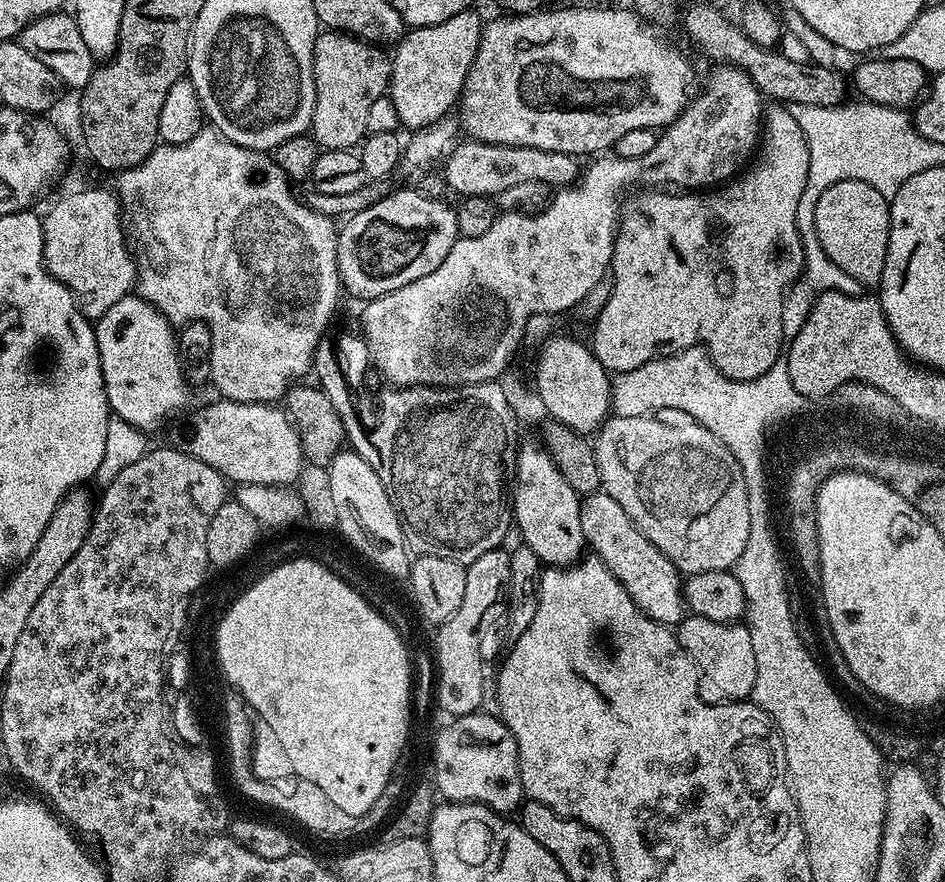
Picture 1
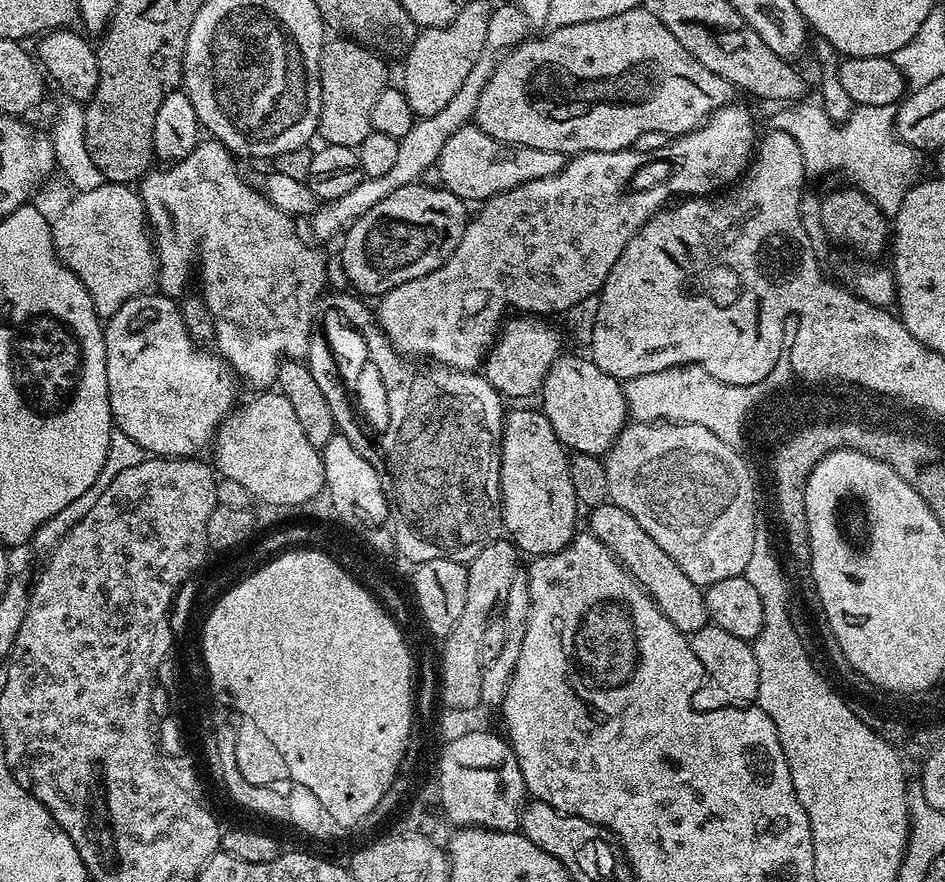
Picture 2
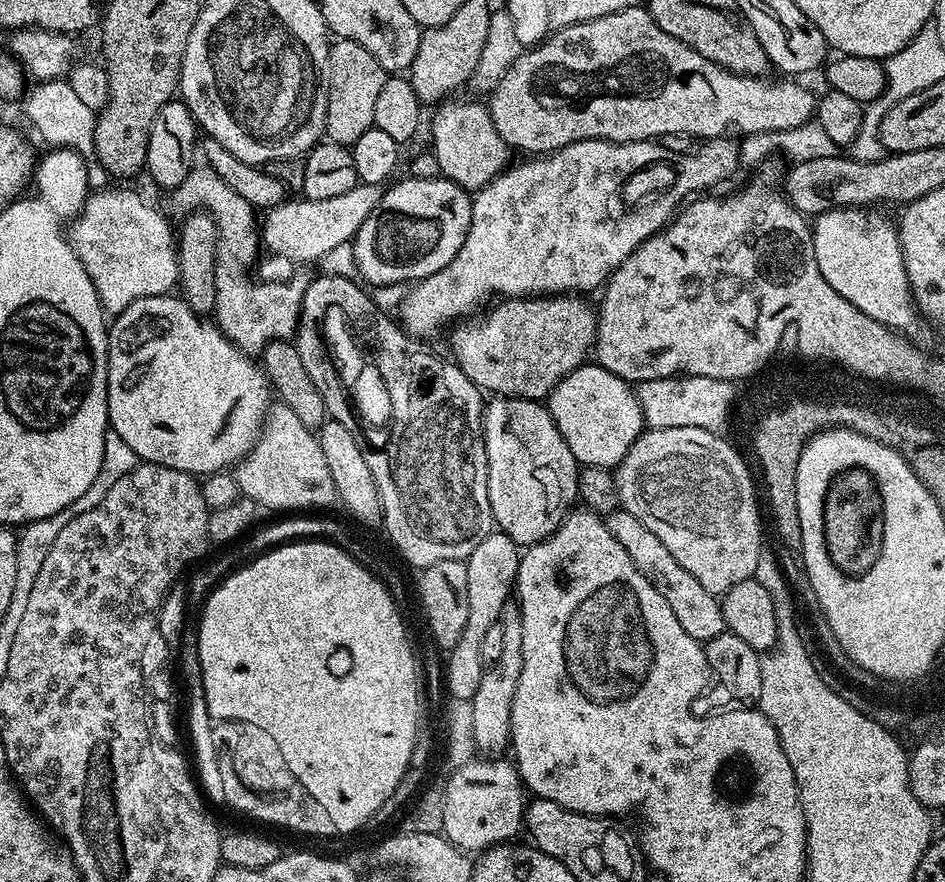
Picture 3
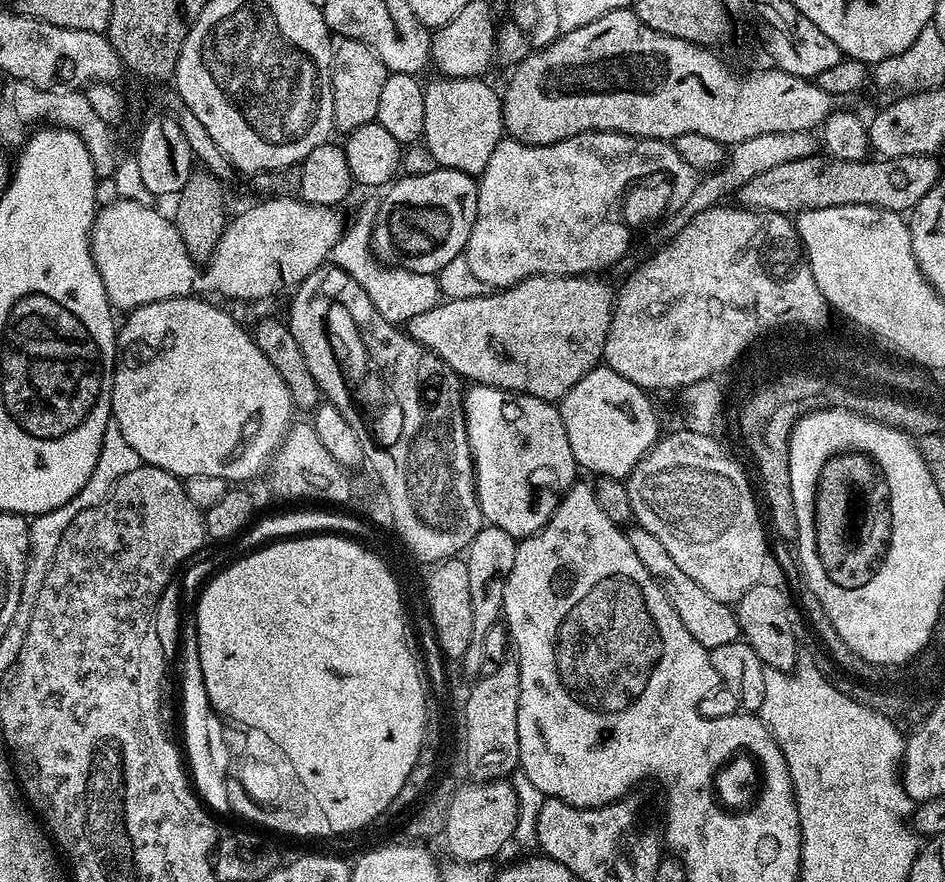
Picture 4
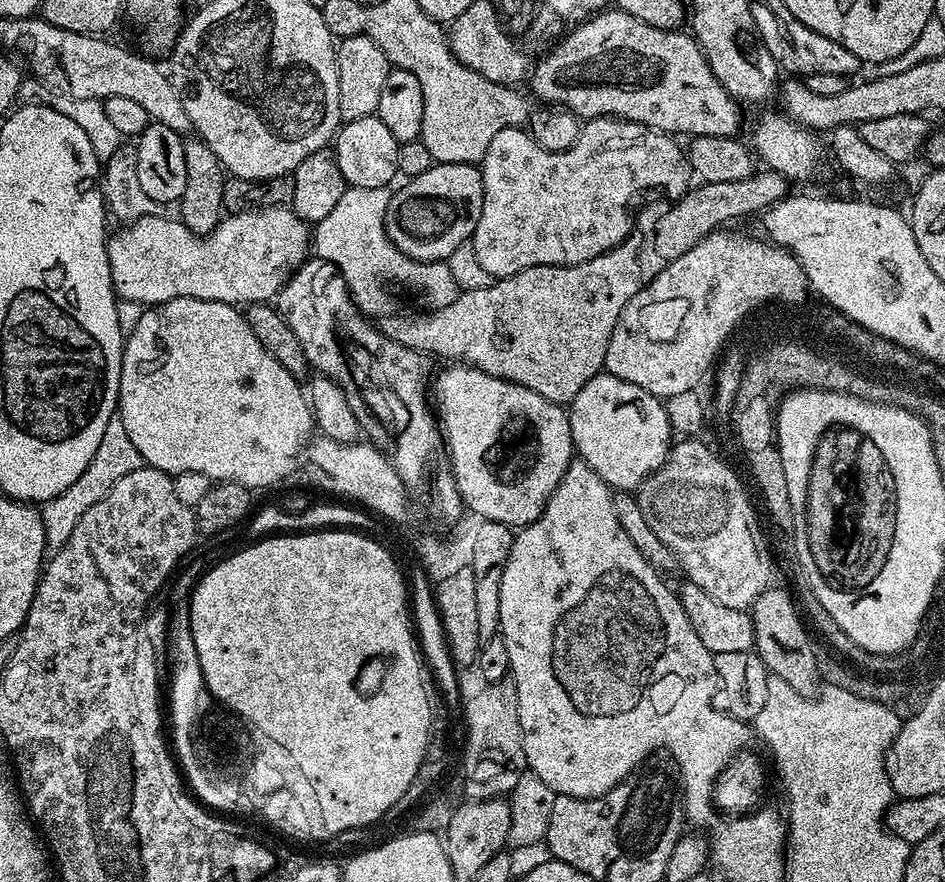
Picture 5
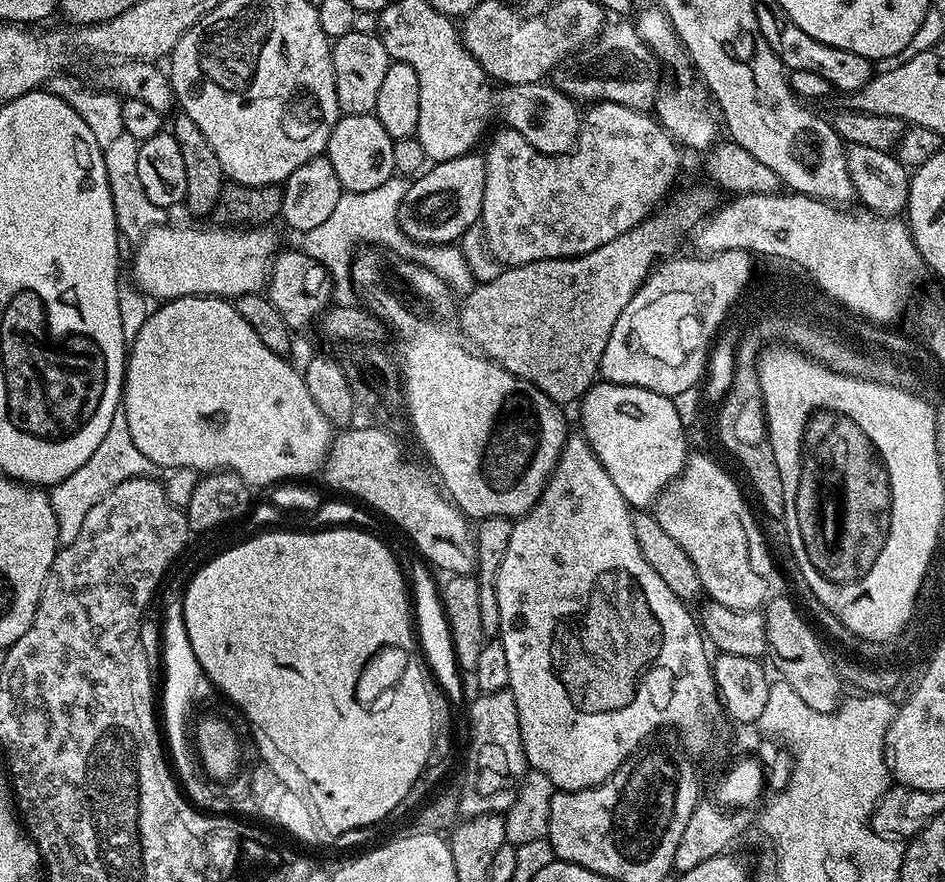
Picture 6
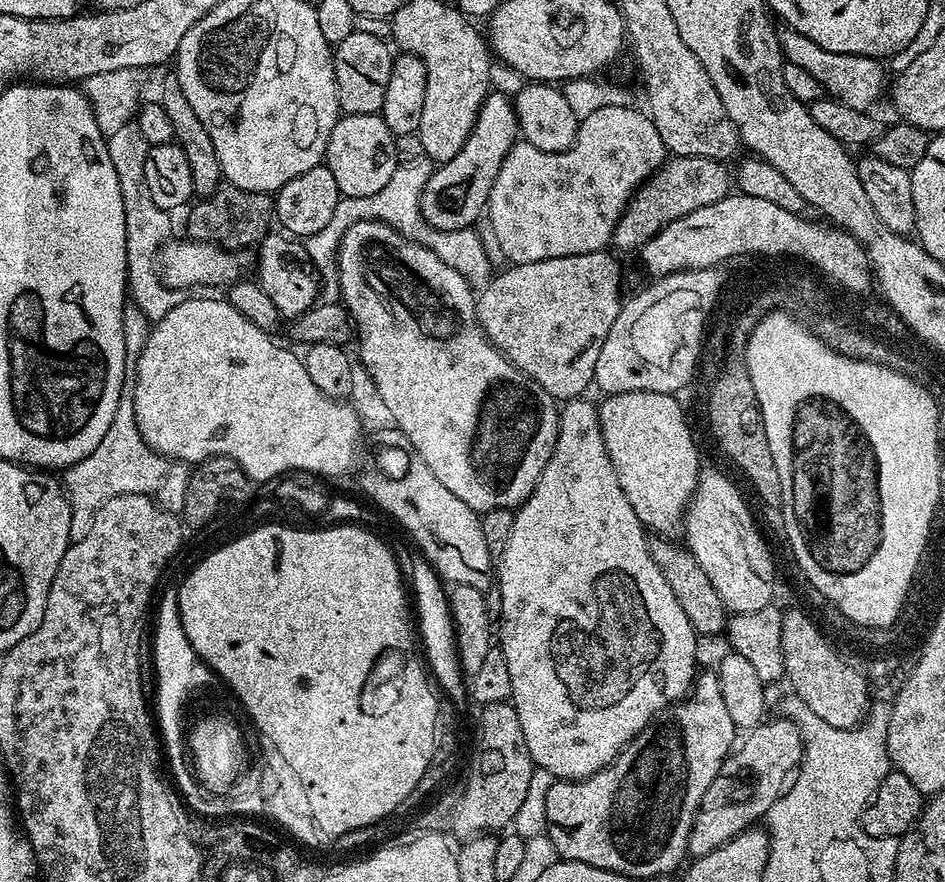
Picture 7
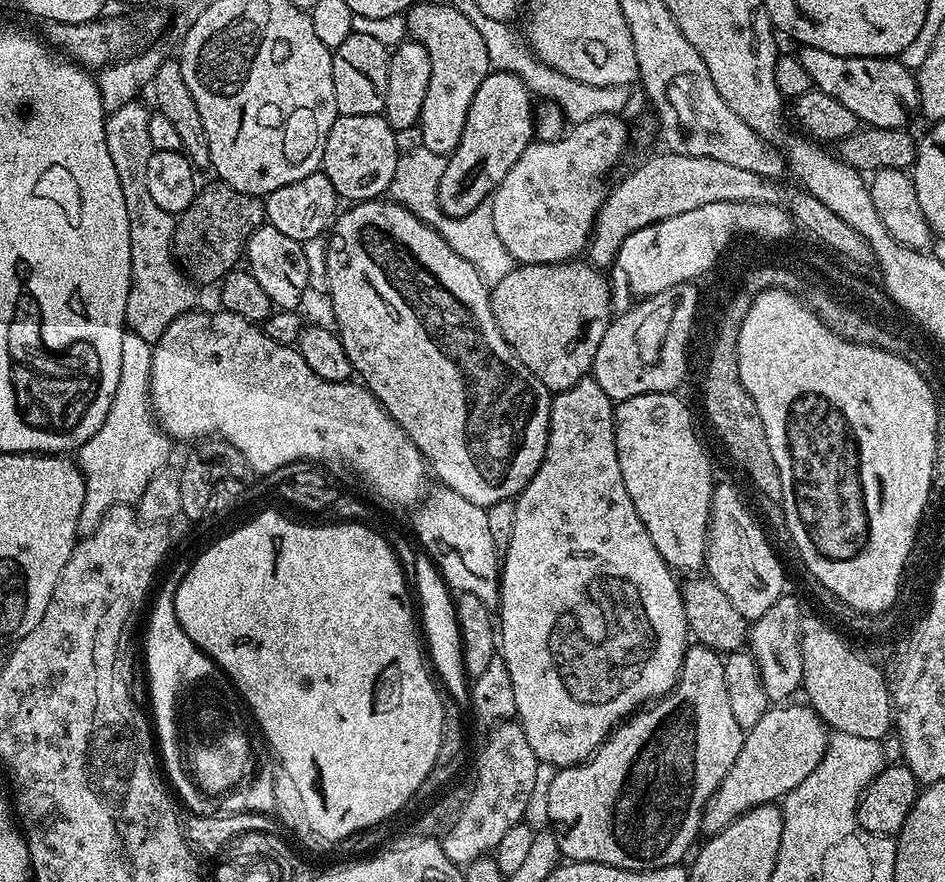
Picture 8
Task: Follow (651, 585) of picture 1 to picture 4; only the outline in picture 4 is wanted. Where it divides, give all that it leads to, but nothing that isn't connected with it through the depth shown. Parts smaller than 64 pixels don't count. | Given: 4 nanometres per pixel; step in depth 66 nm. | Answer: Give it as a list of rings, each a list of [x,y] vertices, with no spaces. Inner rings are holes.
[[[632,526],[627,529],[627,533],[630,546],[634,546],[634,554],[638,554],[642,566],[646,566],[648,573],[659,582],[660,589],[666,594],[670,606],[674,606],[678,618],[682,618],[682,626],[686,626],[686,630],[694,634],[694,642],[711,650],[741,639],[733,605],[718,602],[718,598],[710,598],[710,594],[706,594],[706,590],[702,590],[702,586],[694,582],[694,578],[689,578],[683,570],[678,570],[674,558],[666,554],[662,542],[658,542],[658,538],[650,534],[650,530]]]

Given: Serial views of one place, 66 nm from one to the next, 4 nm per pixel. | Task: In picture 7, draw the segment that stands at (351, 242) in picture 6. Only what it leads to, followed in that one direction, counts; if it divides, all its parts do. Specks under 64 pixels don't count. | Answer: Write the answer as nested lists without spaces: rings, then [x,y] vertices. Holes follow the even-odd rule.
[[[423,158],[408,162],[397,163],[394,174],[390,174],[390,182],[378,190],[378,194],[366,198],[343,197],[334,206],[334,214],[318,234],[307,237],[303,241],[304,249],[308,252],[308,259],[312,261],[313,269],[318,277],[318,296],[323,303],[339,304],[340,299],[340,275],[336,269],[336,253],[340,250],[340,243],[350,226],[354,226],[359,220],[377,220],[395,228],[401,235],[413,240],[416,244],[430,249],[446,266],[450,266],[466,278],[466,282],[473,290],[485,288],[492,281],[494,267],[480,236],[475,227],[459,228],[456,232],[438,232],[424,221],[424,215],[420,213],[420,199],[426,182],[432,177],[434,171],[433,161]]]

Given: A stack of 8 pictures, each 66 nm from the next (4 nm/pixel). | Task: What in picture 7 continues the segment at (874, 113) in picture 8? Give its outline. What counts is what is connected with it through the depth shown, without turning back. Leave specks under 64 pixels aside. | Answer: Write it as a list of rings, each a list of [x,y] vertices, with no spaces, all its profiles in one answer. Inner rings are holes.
[[[784,30],[779,33],[778,36],[780,42],[781,53],[789,64],[800,67],[802,70],[807,70],[813,78],[818,78],[818,82],[823,86],[825,93],[831,99],[837,100],[839,104],[845,104],[850,106],[854,110],[862,110],[863,112],[869,111],[880,100],[880,95],[885,95],[886,92],[886,80],[884,84],[884,70],[885,65],[881,63],[875,56],[859,56],[858,54],[842,54],[841,52],[835,52],[834,50],[826,50],[825,48],[819,48],[814,42],[810,42],[810,38],[806,38],[802,34],[791,30]]]

